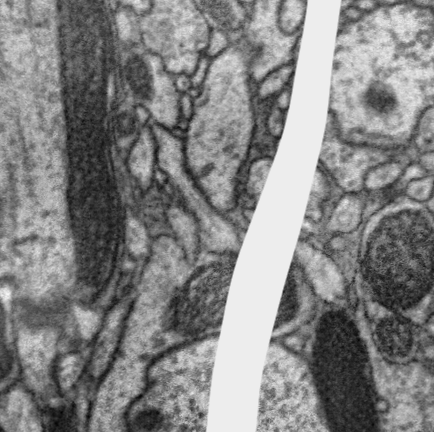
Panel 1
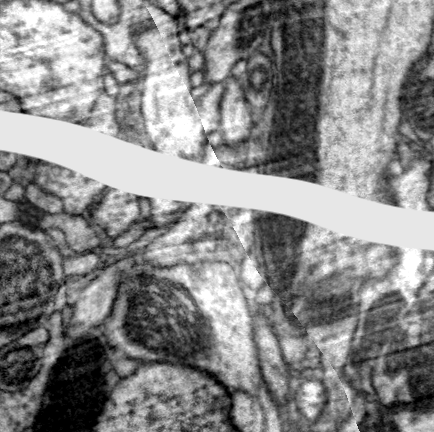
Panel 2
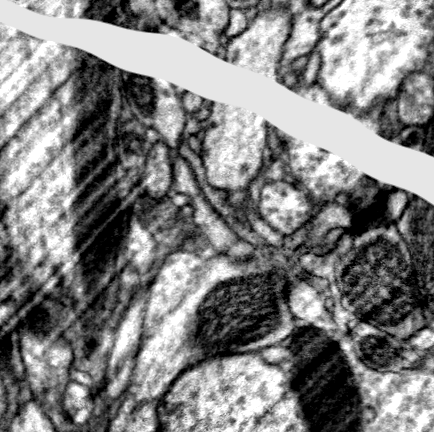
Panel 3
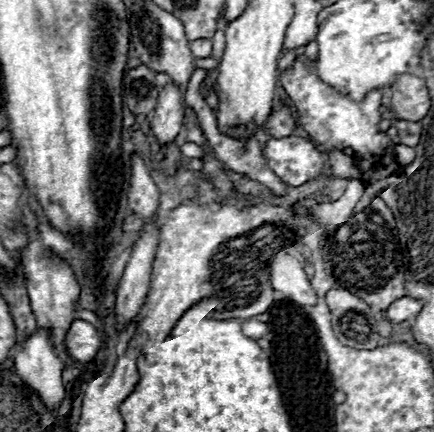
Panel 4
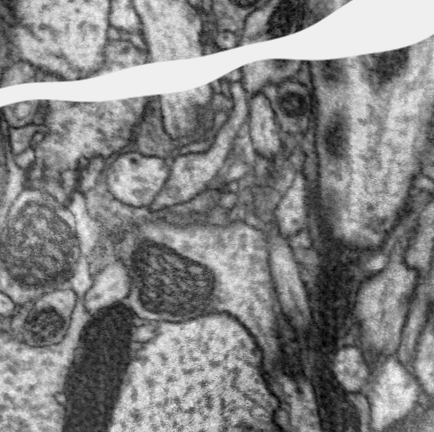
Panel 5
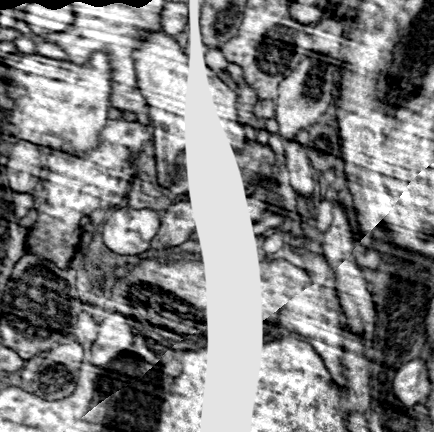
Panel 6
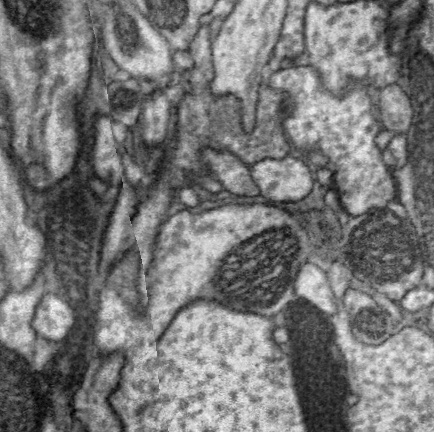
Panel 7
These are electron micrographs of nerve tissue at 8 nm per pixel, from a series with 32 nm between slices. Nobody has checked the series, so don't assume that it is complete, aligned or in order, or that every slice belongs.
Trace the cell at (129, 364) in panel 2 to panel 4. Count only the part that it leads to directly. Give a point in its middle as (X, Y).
(254, 329)

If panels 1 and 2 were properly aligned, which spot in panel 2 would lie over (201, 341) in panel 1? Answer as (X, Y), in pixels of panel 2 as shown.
(177, 371)

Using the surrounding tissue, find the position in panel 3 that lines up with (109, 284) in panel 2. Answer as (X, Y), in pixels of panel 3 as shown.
(288, 285)

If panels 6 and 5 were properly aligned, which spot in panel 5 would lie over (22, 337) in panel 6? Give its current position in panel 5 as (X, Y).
(16, 278)

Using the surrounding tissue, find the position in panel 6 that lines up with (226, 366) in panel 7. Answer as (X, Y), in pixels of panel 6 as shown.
(269, 398)

